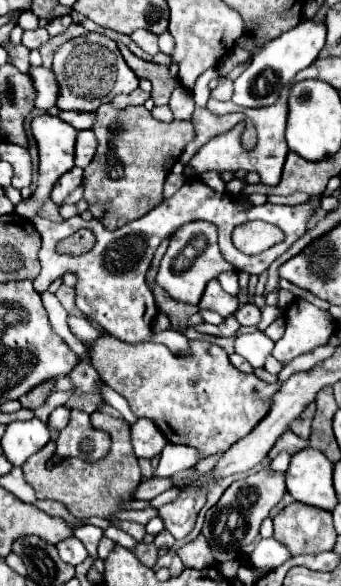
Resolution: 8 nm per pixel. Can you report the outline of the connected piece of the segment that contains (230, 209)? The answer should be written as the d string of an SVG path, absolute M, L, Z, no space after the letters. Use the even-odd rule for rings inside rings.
M190 179L170 199L164 199L150 213L146 213L144 217L134 219L134 221L130 221L124 227L114 229L114 231L106 229L96 219L84 221L80 215L70 217L70 219L60 221L60 223L54 223L54 221L48 221L48 219L42 219L42 217L34 217L32 223L42 237L42 249L40 249L42 271L34 279L34 289L42 293L42 291L48 289L48 285L54 279L62 277L66 271L72 271L72 273L78 275L78 283L76 283L76 305L78 305L78 309L86 317L94 317L90 321L104 327L104 331L110 333L112 337L116 337L124 343L132 343L132 345L134 343L144 343L154 335L152 321L158 315L154 295L146 287L144 275L150 267L150 261L154 257L156 247L166 237L176 233L176 229L180 229L182 225L186 225L190 221L200 221L200 219L216 223L218 225L218 245L220 245L222 257L228 263L232 263L236 271L244 271L244 273L250 273L250 275L260 275L262 271L266 271L270 267L270 263L280 253L284 253L306 231L306 219L310 218L314 211L313 205L306 205L306 203L294 205L294 207L264 203L264 205L254 205L254 207L248 207L248 209L240 211L236 207L234 199L228 193L218 193L212 187L208 187L206 183L202 183L200 179ZM252 219L262 219L262 221L268 221L268 223L280 227L284 231L284 241L272 245L270 249L258 255L244 255L244 253L238 251L230 241L230 233L236 225L252 221ZM78 229L90 229L96 235L94 247L88 253L82 253L78 257L58 253L56 251L58 241L70 237Z

